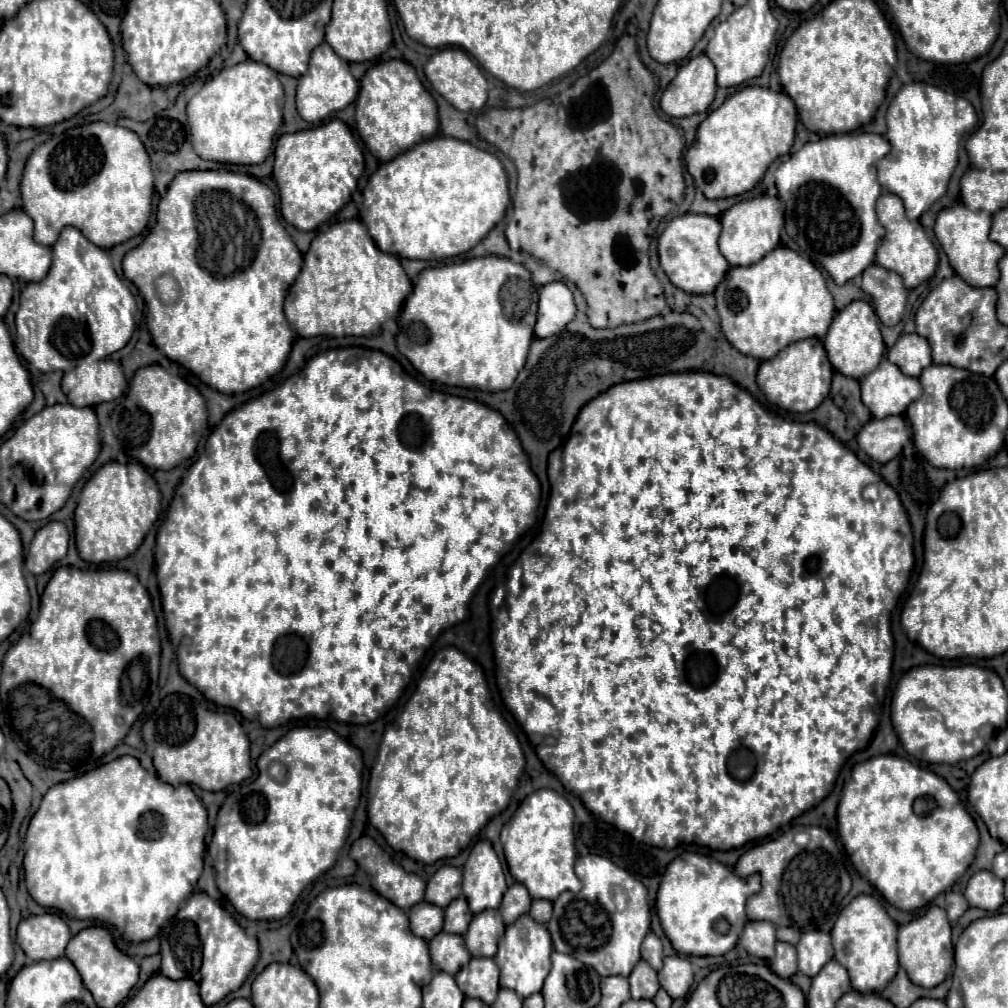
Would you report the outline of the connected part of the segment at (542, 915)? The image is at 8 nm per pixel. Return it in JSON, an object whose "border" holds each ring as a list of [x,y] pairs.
{"border":[[[542,899],[532,901],[530,915],[532,915],[532,919],[536,919],[538,923],[544,923],[544,925],[546,925],[548,919],[552,917],[552,903],[550,903],[550,901],[542,901]]]}

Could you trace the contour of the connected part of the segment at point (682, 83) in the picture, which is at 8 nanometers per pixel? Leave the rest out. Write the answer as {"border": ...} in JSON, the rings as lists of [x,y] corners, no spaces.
{"border":[[[698,55],[678,69],[678,75],[670,81],[670,85],[662,93],[660,107],[670,117],[688,117],[706,111],[714,101],[714,93],[716,93],[716,67],[706,55]]]}

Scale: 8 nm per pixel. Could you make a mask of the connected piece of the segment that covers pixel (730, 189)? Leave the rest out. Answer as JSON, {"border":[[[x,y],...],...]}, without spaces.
{"border":[[[744,87],[700,123],[696,143],[686,151],[686,169],[708,199],[746,193],[764,177],[776,157],[790,151],[796,121],[796,107],[786,93],[776,93],[766,87]]]}

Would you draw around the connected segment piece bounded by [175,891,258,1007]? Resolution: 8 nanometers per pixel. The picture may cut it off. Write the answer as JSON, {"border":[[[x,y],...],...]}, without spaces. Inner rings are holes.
{"border":[[[192,893],[180,907],[175,919],[186,919],[196,923],[202,941],[202,965],[200,972],[200,995],[206,1007],[222,1001],[228,993],[240,989],[250,971],[258,961],[258,941],[248,937],[244,929],[230,917],[230,913],[206,893]]]}

